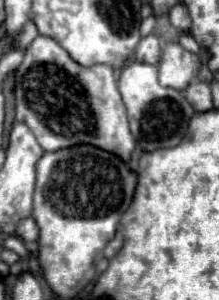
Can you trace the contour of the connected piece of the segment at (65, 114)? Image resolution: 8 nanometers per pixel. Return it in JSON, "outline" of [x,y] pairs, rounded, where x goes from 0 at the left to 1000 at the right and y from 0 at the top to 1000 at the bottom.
{"outline":[[[174,117],[110,177],[119,177],[110,203],[73,237],[73,403],[119,410],[146,430],[183,490],[201,503],[265,503],[292,490],[329,490],[347,477],[420,477],[457,497],[548,517],[566,537],[594,537],[612,463],[584,423],[566,337],[530,290],[521,230],[493,217],[466,217],[466,230],[374,223],[311,183],[311,170],[274,143],[201,117]]]}

